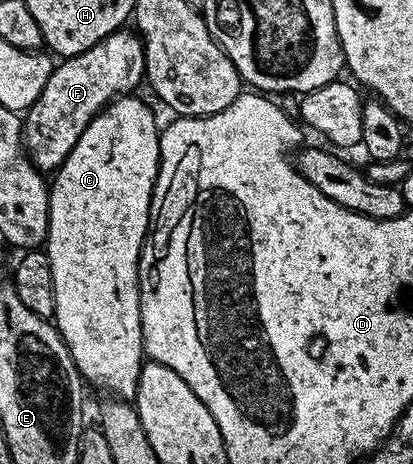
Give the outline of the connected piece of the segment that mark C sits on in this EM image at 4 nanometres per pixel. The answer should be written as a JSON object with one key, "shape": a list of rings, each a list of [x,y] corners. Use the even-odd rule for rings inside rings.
{"shape":[[[123,94],[113,102],[106,105],[105,109],[98,113],[94,117],[94,121],[84,130],[84,134],[80,134],[80,142],[76,142],[74,149],[68,154],[68,158],[63,164],[61,164],[58,169],[53,173],[52,183],[49,185],[50,190],[50,225],[48,226],[48,234],[46,235],[46,242],[44,245],[44,251],[46,257],[52,262],[52,282],[54,283],[54,289],[56,290],[56,310],[52,317],[53,323],[56,325],[58,332],[62,335],[62,341],[68,346],[68,350],[72,354],[74,359],[74,365],[78,367],[78,373],[83,378],[83,381],[87,385],[95,384],[98,388],[103,388],[106,394],[109,394],[114,398],[134,398],[138,395],[138,379],[142,373],[142,365],[144,363],[144,349],[142,347],[142,319],[140,318],[140,298],[138,297],[138,255],[142,253],[142,246],[146,242],[146,237],[148,235],[148,229],[150,226],[150,199],[154,193],[154,183],[158,177],[158,159],[160,158],[160,142],[158,141],[160,135],[160,124],[154,121],[154,112],[145,104],[142,100],[137,100],[137,95],[134,94]]]}

